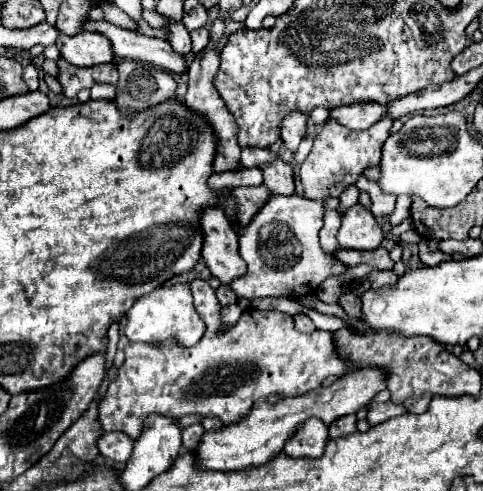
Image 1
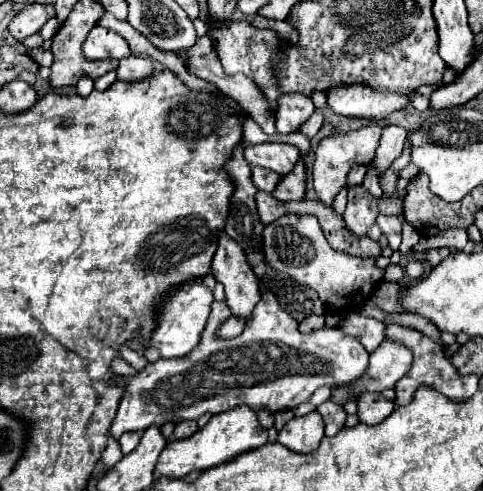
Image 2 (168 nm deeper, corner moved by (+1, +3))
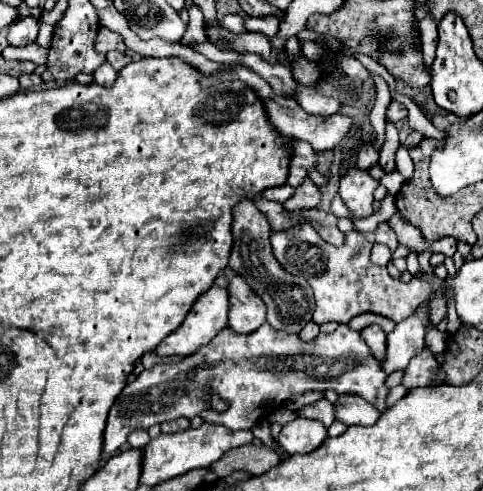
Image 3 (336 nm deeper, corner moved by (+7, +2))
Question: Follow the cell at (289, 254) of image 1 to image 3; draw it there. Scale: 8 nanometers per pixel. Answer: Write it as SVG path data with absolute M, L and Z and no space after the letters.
M301 222L293 226L293 230L279 230L271 234L271 248L281 262L281 266L295 276L303 276L315 294L315 312L313 320L317 324L325 322L343 322L347 324L353 316L363 312L375 312L391 318L393 322L401 322L409 318L415 308L419 308L431 296L431 284L413 276L409 282L401 282L389 276L387 266L375 266L369 260L371 242L357 230L349 232L345 238L345 246L335 248L329 246L321 236L313 230L309 222Z

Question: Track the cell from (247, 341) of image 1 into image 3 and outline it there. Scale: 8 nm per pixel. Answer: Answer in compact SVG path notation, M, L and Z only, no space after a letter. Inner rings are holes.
M267 322L259 326L253 334L237 334L229 326L219 330L219 334L205 346L201 346L195 354L185 356L181 362L175 364L157 364L149 370L143 370L131 384L127 384L121 394L117 396L115 404L111 406L107 428L105 428L105 444L103 450L113 454L121 444L125 444L129 432L133 430L147 430L153 424L163 424L177 418L195 418L201 416L205 422L223 424L229 430L247 430L261 418L271 416L281 404L293 400L307 390L335 390L337 394L357 394L371 402L377 410L385 410L385 396L387 388L383 386L385 372L379 368L377 360L373 358L369 346L361 340L359 332L351 330L349 326L339 326L331 334L319 334L317 338L303 342L297 334L285 334L281 330L273 330ZM211 396L219 396L225 404L225 412L217 412L211 408Z

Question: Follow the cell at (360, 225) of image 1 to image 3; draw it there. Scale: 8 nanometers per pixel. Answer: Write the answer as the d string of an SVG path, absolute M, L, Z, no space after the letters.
M349 168L339 186L339 196L347 204L353 218L367 218L373 214L373 190L379 186L377 180L373 180L365 170Z

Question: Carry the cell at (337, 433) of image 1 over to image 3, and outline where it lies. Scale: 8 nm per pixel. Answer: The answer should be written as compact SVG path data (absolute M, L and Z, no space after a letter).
M319 400L319 402L313 402L313 404L309 404L309 406L305 406L305 408L301 408L297 414L301 416L301 418L311 418L311 420L319 420L319 422L323 422L323 426L325 428L329 428L333 422L335 422L335 414L333 414L333 404L329 402L329 400Z

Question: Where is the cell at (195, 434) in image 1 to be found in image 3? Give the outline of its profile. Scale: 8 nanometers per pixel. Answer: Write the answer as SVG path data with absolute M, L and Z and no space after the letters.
M179 418L179 420L173 420L173 422L161 424L163 434L175 434L175 432L183 432L187 428L189 428L189 420L187 418Z

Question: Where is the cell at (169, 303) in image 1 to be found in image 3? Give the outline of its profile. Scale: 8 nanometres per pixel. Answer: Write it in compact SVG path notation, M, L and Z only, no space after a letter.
M211 286L207 292L203 292L197 302L191 306L189 314L185 316L185 320L181 322L181 326L171 332L169 336L165 336L159 346L155 348L155 352L159 356L189 356L193 354L201 344L207 344L221 328L227 326L227 310L229 310L229 302L227 302L227 290L219 288L219 286Z

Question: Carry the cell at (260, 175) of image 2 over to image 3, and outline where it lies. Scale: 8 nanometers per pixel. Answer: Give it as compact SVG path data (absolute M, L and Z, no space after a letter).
M283 184L283 186L273 186L273 188L267 188L267 190L261 192L261 196L269 198L269 200L273 200L273 202L285 202L291 194L293 194L293 188L287 186L287 184Z

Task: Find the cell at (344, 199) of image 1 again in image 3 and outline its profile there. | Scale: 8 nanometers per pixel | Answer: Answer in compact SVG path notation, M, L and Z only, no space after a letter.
M369 142L369 144L365 144L365 146L359 150L357 160L355 160L355 166L357 166L359 170L367 170L367 168L373 166L377 160L379 160L379 154L373 150L373 146L371 146L371 142Z

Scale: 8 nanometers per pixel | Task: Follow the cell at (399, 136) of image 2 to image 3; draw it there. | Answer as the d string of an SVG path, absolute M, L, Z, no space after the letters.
M395 168L393 172L387 172L379 182L389 190L389 194L397 194L397 192L399 192L399 188L401 188L401 184L405 182L405 178L403 178L403 176L401 176L401 172Z

